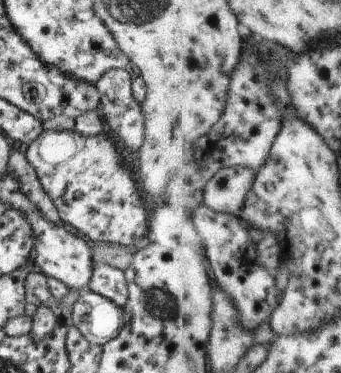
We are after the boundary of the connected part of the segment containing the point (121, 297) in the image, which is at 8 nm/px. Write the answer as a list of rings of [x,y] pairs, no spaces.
[[[105,263],[94,266],[90,275],[90,292],[105,296],[112,303],[123,308],[128,301],[128,289],[124,271]]]

